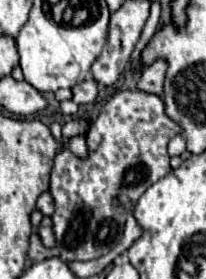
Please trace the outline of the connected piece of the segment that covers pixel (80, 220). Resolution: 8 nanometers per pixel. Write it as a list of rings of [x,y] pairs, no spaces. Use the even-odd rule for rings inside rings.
[[[124,90],[114,94],[88,128],[88,160],[78,160],[66,148],[56,154],[50,176],[50,192],[56,204],[56,212],[52,214],[56,246],[46,248],[34,232],[28,256],[34,262],[52,256],[72,262],[94,260],[110,252],[124,234],[122,214],[130,214],[148,186],[170,174],[172,168],[166,146],[170,138],[180,132],[180,124],[166,114],[164,100],[160,96],[142,90]]]

